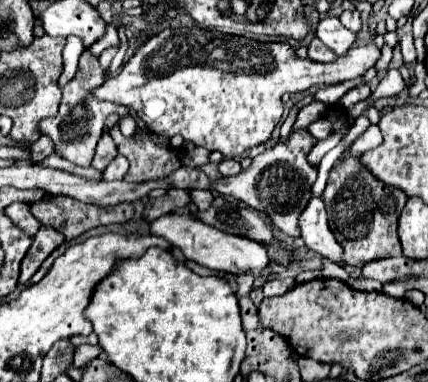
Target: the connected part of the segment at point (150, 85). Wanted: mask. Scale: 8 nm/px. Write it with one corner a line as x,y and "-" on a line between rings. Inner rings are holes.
179,27
163,29
153,35
145,45
141,45
135,55
127,61
117,77
107,77
105,83
93,93
101,101
119,103
133,107
135,113
145,121
153,133
163,135
183,135
185,141
205,147
209,151
221,151
225,157
239,157
251,147
265,143
275,125
283,115
281,97
285,93
307,91
313,85
335,85
347,79
355,79
375,67
381,57
381,49
375,43
353,47
349,55
337,57
331,63
315,63
311,59
299,59
289,43
259,43
247,37
225,35
217,31
207,31
201,27

